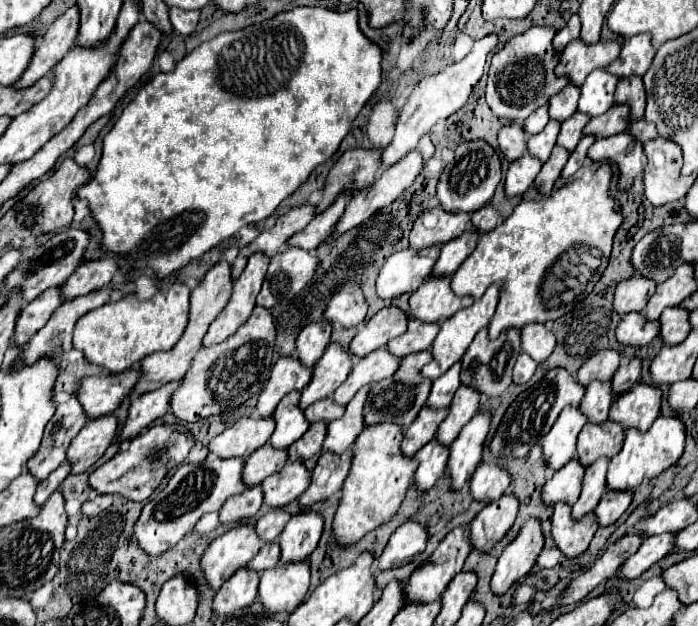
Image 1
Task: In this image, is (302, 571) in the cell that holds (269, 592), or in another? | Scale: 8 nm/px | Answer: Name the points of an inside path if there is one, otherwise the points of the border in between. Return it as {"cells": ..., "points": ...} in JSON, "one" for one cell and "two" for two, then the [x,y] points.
{"cells":"one","points":[[298,581]]}

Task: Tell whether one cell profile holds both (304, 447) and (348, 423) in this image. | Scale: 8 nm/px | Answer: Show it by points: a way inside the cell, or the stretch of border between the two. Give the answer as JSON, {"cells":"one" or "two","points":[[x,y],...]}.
{"cells":"two","points":[[323,452],[323,444],[327,435],[327,428],[329,422]]}

